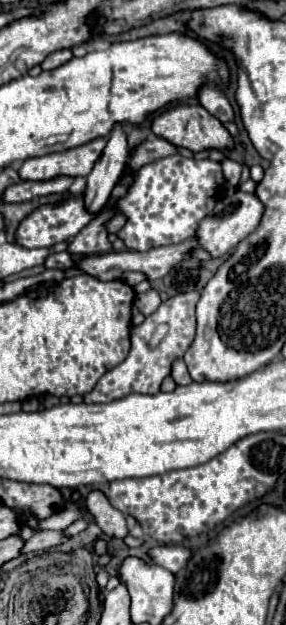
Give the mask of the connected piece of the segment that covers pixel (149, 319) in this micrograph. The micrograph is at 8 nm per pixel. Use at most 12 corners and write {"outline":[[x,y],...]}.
{"outline":[[196,290],[132,328],[132,348],[88,404],[156,394],[196,334]]}

